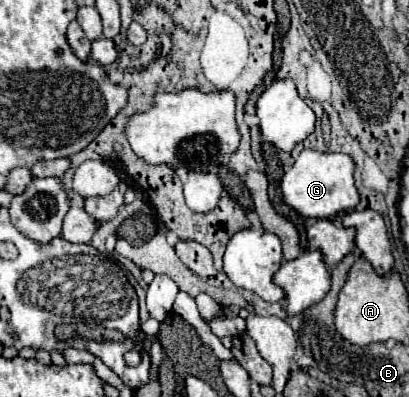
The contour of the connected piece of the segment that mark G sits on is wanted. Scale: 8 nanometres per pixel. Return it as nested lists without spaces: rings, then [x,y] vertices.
[[[304,149],[282,177],[284,203],[296,209],[300,215],[316,219],[334,217],[338,211],[354,209],[360,203],[360,195],[354,185],[354,169],[356,163],[346,153],[322,153]]]

